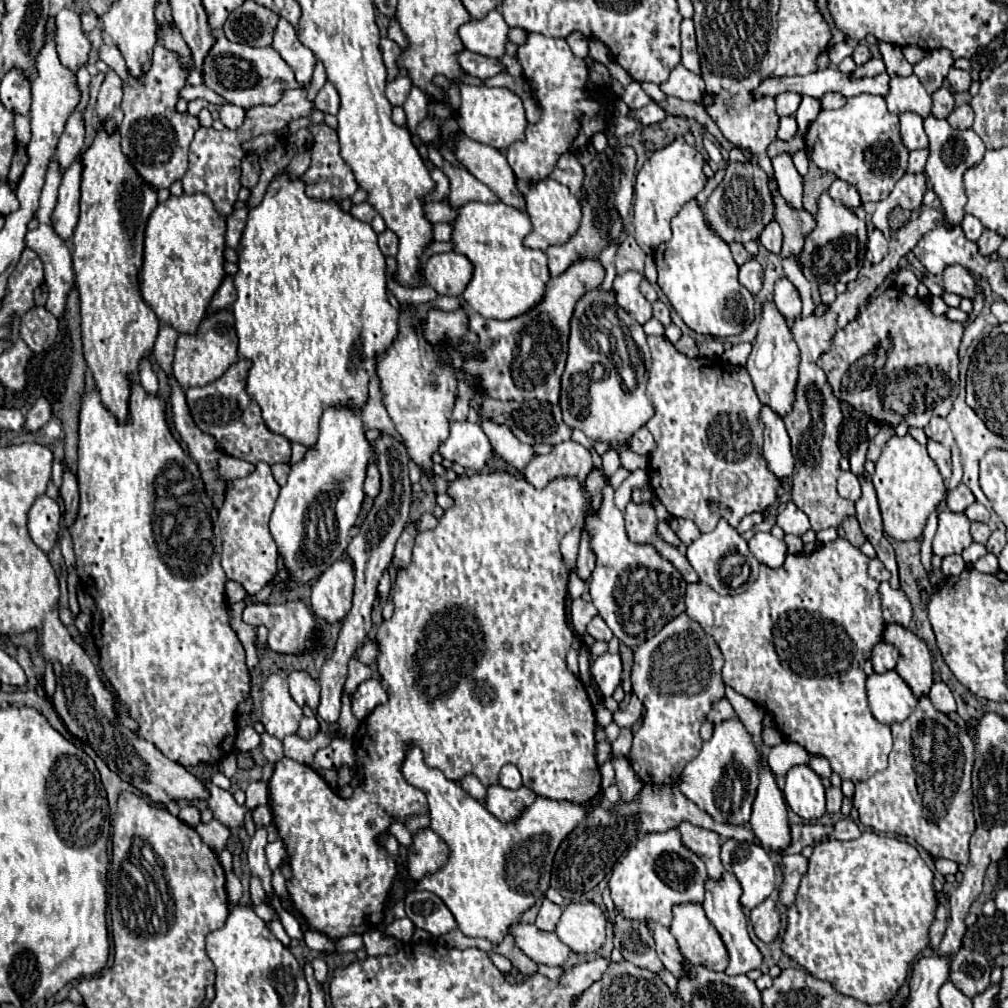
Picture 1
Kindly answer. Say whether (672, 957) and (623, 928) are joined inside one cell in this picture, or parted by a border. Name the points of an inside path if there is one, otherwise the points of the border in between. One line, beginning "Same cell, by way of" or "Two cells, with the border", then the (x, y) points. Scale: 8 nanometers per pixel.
Two cells, with the border (647, 925), (647, 927), (650, 928), (652, 936), (654, 937), (657, 955), (659, 956), (659, 959), (663, 962), (663, 965), (666, 968)

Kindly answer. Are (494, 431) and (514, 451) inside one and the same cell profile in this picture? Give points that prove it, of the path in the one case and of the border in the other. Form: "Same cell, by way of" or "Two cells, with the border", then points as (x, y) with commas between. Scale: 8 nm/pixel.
Same cell, by way of (504, 442)

